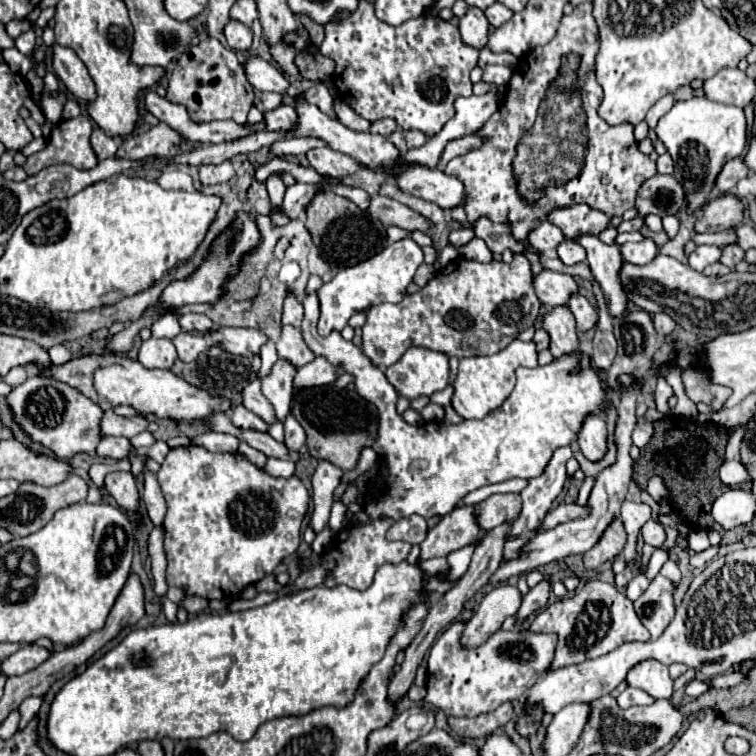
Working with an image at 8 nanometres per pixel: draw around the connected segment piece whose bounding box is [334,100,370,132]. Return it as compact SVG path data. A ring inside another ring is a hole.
M336 100L336 102L334 102L334 110L336 110L336 114L338 114L338 118L340 118L340 122L342 122L344 126L348 126L348 128L352 128L352 130L358 130L358 132L366 132L366 130L370 128L370 122L368 122L366 118L358 116L358 114L356 114L350 106L346 106L344 102Z

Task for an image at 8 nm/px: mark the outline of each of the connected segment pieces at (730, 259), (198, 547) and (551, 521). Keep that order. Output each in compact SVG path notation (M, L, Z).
M726 244L726 246L720 246L720 250L722 250L720 262L726 264L728 268L734 268L744 258L744 250L738 244Z
M194 444L170 450L156 476L168 506L164 518L168 586L176 586L188 596L200 596L206 600L214 600L214 586L220 588L222 596L226 598L238 596L244 588L270 576L286 556L298 550L300 524L304 520L304 514L308 512L310 496L296 476L288 480L272 478L238 452L214 454Z
M560 504L554 512L550 512L544 522L542 522L542 530L550 530L562 522L570 522L574 518L584 518L588 516L588 506L582 506L582 504Z

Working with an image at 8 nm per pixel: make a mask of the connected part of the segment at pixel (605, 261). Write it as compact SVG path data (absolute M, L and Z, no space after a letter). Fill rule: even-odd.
M582 236L576 238L588 252L588 264L594 278L600 282L602 292L608 296L608 312L612 318L618 318L626 312L628 296L620 282L622 256L616 246L608 246L598 240L598 236Z

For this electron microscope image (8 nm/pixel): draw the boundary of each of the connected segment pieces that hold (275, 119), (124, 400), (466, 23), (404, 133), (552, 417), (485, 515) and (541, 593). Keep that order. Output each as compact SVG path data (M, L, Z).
M278 106L270 112L264 112L264 120L266 120L266 128L272 132L286 132L298 126L298 114L290 106Z
M82 354L64 364L50 364L48 368L40 370L40 376L60 380L76 388L104 410L128 404L134 406L140 414L196 422L206 418L206 414L212 414L214 410L226 412L230 408L230 402L226 398L214 398L212 394L206 394L206 390L190 386L186 380L178 378L170 370L148 370L138 360L130 360L118 354Z
M470 8L464 18L460 18L460 36L466 46L482 50L488 44L488 22L482 10Z
M396 130L394 134L388 136L388 140L398 146L400 152L406 152L406 150L412 150L412 148L420 148L426 144L426 136L418 130Z
M316 294L304 296L304 322L302 322L302 336L306 346L316 354L324 356L330 364L340 366L344 372L352 374L356 392L372 402L378 408L378 440L374 442L374 450L384 458L386 472L382 476L382 482L374 486L374 492L368 494L362 510L368 514L368 524L350 524L348 528L342 528L338 532L338 542L332 542L328 548L326 556L336 562L336 568L326 576L324 584L326 586L338 586L346 584L356 590L366 590L372 582L374 572L378 566L392 562L398 564L408 558L411 545L404 541L388 541L386 530L402 516L412 516L412 514L422 514L424 518L432 516L442 516L448 514L466 494L472 490L486 486L486 484L496 484L504 482L510 478L536 478L542 474L546 468L546 462L550 460L550 454L560 448L568 446L576 440L576 432L582 426L582 420L586 414L602 414L606 410L606 390L600 386L600 372L594 368L582 370L580 374L572 374L572 368L578 364L578 356L582 354L572 354L572 356L562 356L556 358L548 366L536 366L536 368L518 368L516 370L516 388L512 394L506 398L506 402L490 412L482 420L464 420L460 424L444 424L444 422L424 422L424 426L412 426L402 420L396 412L396 390L390 386L386 380L384 372L378 370L376 366L370 366L366 358L362 358L362 350L356 348L352 342L344 340L338 332L322 338L317 332L317 317L320 315L319 300Z
M494 494L488 500L480 502L482 506L482 532L494 528L502 522L514 522L520 514L522 500L520 494Z
M542 580L538 586L530 588L530 592L522 598L520 610L516 612L516 626L520 628L522 622L534 612L540 610L548 604L548 594L550 594L550 580Z

